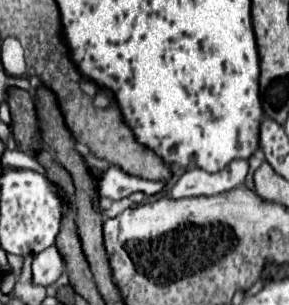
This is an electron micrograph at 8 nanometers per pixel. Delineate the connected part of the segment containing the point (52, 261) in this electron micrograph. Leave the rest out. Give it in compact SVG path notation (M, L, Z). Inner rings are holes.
M51 246L49 250L43 250L33 258L33 284L49 286L59 280L59 276L65 270L65 260L57 246Z

